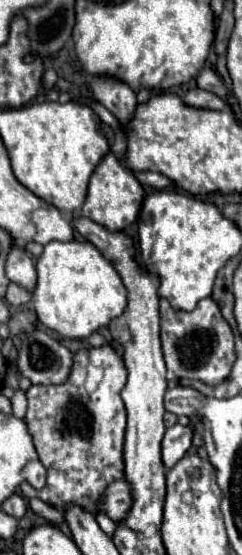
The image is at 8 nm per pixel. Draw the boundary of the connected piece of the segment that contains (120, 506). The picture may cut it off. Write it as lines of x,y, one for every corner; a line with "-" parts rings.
125,479
113,481
107,491
105,491
105,499
101,503
101,509
115,521
125,521
129,511
133,505
133,495
131,495
131,483

